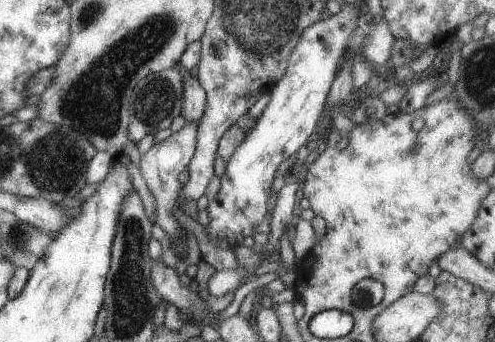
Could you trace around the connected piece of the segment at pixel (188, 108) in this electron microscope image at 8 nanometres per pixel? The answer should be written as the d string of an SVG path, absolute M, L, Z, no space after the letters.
M179 63L176 67L182 73L182 107L181 115L184 117L185 123L196 123L200 121L202 113L204 113L206 96L198 79L190 76L188 70L182 69Z

